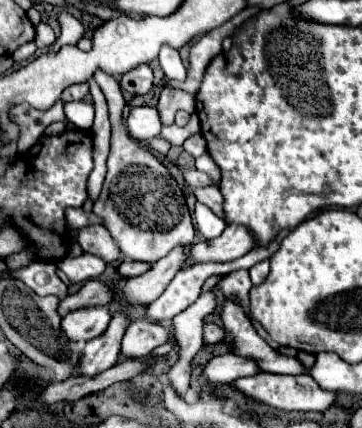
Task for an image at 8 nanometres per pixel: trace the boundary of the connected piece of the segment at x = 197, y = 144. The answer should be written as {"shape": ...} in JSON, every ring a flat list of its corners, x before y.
{"shape":[[198,133,188,138,183,144,184,150,194,158,206,153,206,140]]}

